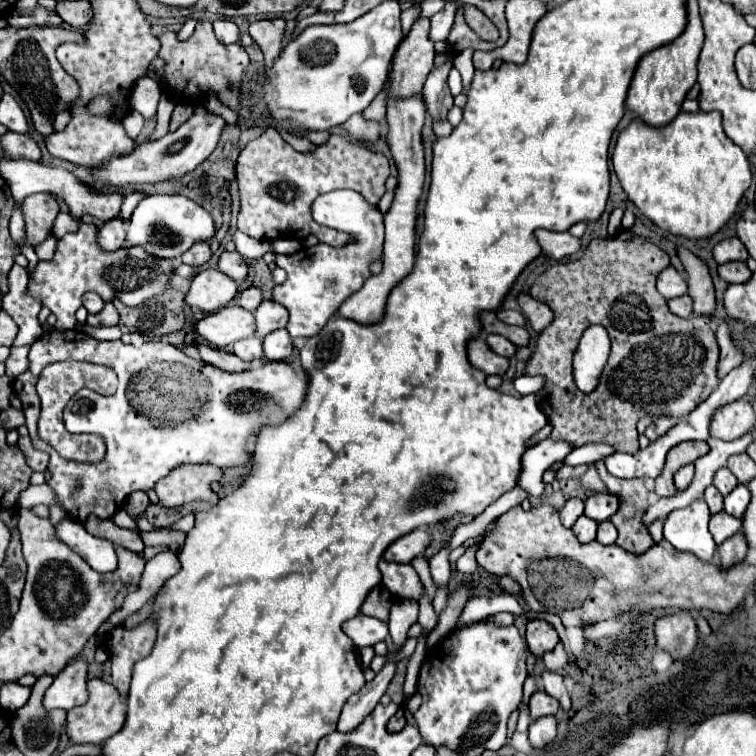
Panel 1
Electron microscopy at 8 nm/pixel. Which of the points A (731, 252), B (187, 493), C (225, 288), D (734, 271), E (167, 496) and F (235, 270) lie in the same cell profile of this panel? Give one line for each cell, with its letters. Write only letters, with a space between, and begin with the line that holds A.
A
B E
C
D
F

